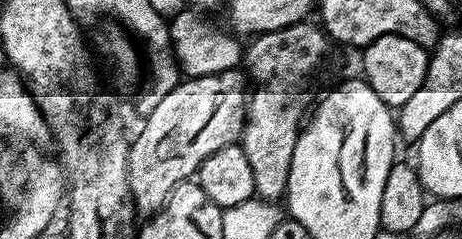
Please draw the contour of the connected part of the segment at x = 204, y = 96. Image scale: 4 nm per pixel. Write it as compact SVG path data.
M242 70L220 71L216 75L184 78L142 120L143 128L130 140L127 148L127 184L131 190L134 210L143 217L150 217L163 208L163 203L173 193L178 183L188 182L198 172L206 159L217 149L232 146L242 136L245 122L245 91L243 95Z

